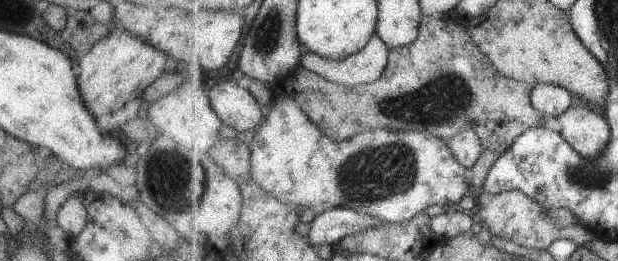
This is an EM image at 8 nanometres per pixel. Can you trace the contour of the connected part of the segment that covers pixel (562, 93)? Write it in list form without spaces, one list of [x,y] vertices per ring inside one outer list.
[[[550,83],[537,84],[531,94],[531,100],[536,110],[554,117],[564,114],[578,102],[577,97],[567,88]]]

